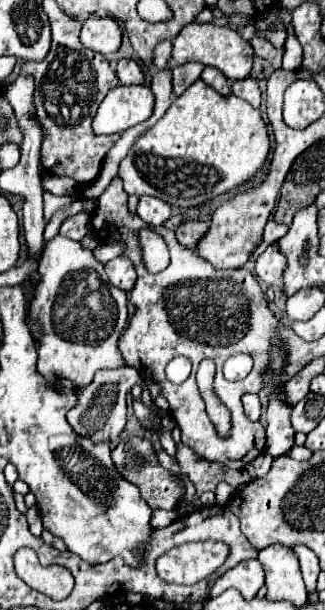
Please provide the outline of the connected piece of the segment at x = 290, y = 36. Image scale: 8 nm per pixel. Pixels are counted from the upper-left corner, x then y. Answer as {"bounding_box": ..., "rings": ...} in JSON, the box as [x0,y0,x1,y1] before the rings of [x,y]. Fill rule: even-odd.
{"bounding_box":[282,23,303,71],"rings":[[[291,23],[287,25],[287,39],[284,46],[282,69],[287,71],[296,70],[302,62],[303,49],[294,35]]]}

